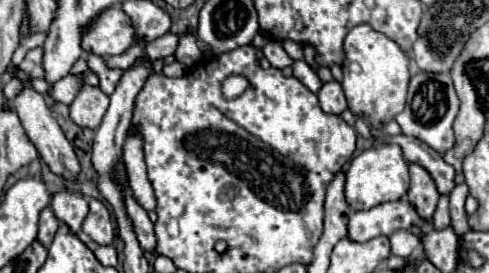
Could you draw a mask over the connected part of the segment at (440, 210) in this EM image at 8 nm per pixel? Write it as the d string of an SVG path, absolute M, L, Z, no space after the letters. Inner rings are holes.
M440 195L433 215L433 226L436 230L443 230L450 225L449 195Z

